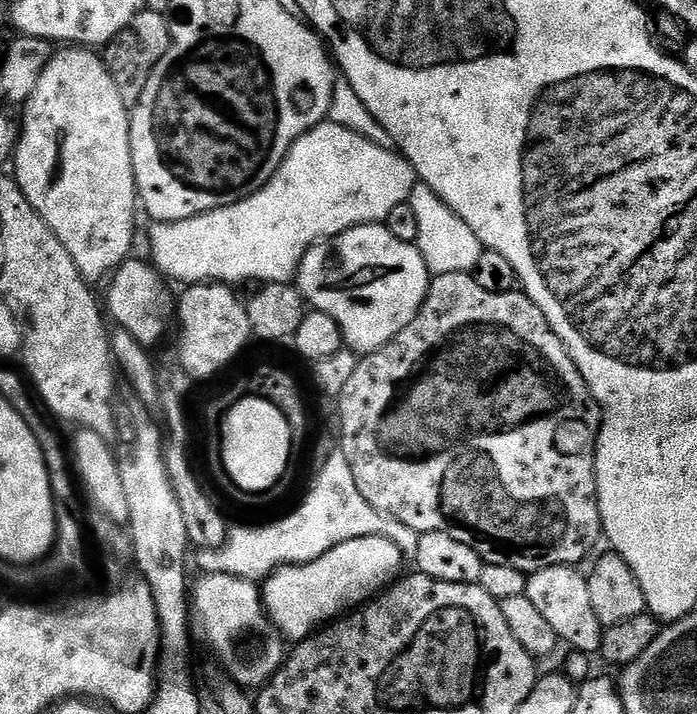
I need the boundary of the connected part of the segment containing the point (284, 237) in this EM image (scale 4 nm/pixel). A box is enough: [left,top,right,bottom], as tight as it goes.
[148,122,418,286]

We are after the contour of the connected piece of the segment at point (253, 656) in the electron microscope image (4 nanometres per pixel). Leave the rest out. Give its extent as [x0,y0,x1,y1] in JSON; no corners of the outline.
[190,572,286,690]

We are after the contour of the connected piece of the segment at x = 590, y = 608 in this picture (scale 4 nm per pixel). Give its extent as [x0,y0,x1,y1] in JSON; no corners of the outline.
[528,564,604,654]

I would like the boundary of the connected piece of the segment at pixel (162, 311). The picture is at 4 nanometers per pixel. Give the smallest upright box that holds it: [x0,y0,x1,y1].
[106,258,174,346]

